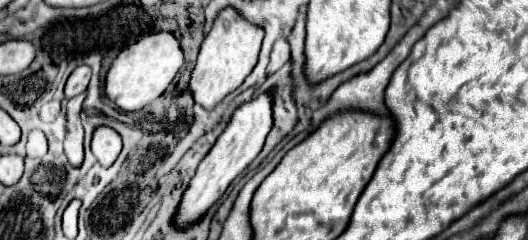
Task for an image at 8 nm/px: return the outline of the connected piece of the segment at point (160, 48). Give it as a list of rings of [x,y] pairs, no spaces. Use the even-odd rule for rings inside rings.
[[[161,31],[145,35],[143,39],[131,43],[117,55],[105,77],[105,93],[123,111],[139,111],[147,107],[151,101],[155,101],[169,87],[181,65],[183,51],[173,33]]]

